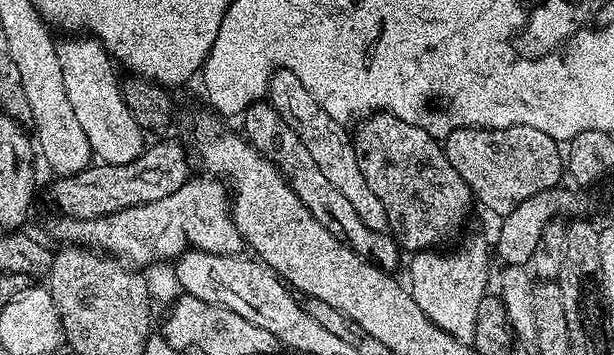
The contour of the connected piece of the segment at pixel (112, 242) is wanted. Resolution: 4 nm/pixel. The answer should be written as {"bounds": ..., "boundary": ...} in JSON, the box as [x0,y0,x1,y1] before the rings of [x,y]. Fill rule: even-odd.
{"bounds":[52,176,246,268],"boundary":[[[193,176],[188,179],[178,192],[170,192],[170,196],[162,196],[162,200],[154,200],[150,204],[138,204],[103,214],[100,218],[69,218],[57,217],[52,226],[52,234],[61,238],[61,243],[75,244],[95,248],[133,268],[145,268],[159,258],[176,260],[186,250],[201,250],[202,252],[239,255],[245,249],[246,243],[235,226],[230,209],[230,194],[223,181],[212,176]]]}

